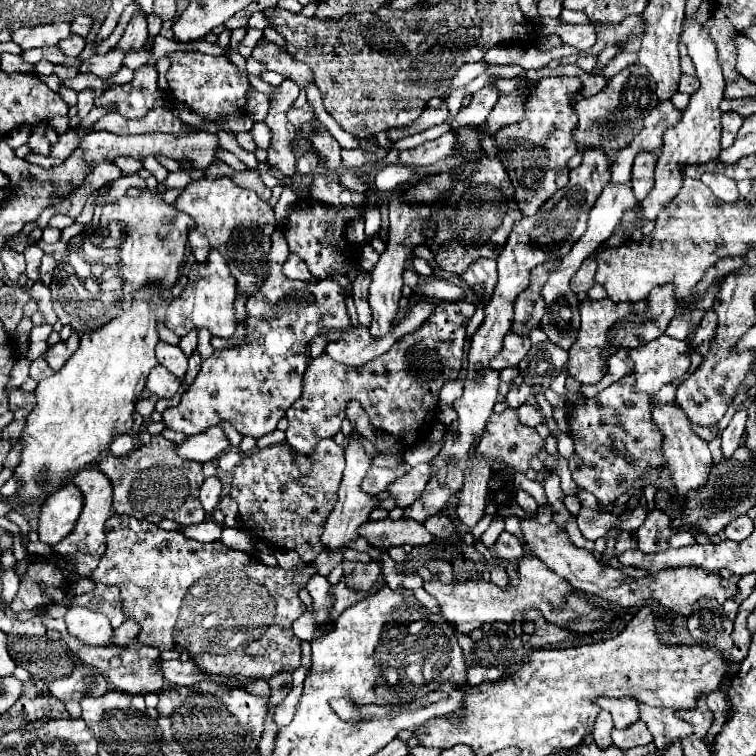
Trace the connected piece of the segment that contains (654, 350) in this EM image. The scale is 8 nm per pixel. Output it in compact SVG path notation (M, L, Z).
M661 335L643 347L631 349L629 355L635 361L633 373L637 379L635 391L643 391L653 397L657 389L673 383L689 369L691 353L693 349L687 345L687 341L667 335Z

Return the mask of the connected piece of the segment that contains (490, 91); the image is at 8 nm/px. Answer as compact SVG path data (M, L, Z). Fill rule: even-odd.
M487 83L481 91L475 93L473 101L467 107L463 107L459 111L459 115L453 119L453 129L461 127L461 125L471 125L471 123L481 125L487 119L487 115L491 113L493 105L497 103L497 97L499 97L499 91L497 91L495 83Z

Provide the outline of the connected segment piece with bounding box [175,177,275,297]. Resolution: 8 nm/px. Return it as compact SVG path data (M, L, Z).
M223 177L189 183L175 201L175 209L185 211L197 223L189 239L191 251L199 263L207 261L211 249L217 249L227 259L231 275L237 279L239 293L249 297L263 285L269 273L265 259L271 249L271 233L275 229L275 215L269 203L261 201L253 191L237 187L229 177Z

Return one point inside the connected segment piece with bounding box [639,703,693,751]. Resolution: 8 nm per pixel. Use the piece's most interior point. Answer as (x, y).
(666, 727)

